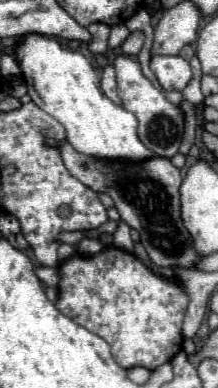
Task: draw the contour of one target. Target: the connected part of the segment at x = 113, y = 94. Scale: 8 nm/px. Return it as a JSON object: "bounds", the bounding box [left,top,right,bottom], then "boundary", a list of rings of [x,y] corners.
{"bounds":[101,67,121,105],"boundary":[[[105,67],[105,69],[103,69],[101,89],[105,91],[105,95],[107,95],[113,103],[121,105],[121,99],[119,99],[119,95],[117,95],[117,81],[115,81],[115,71],[113,71],[113,67]]]}

